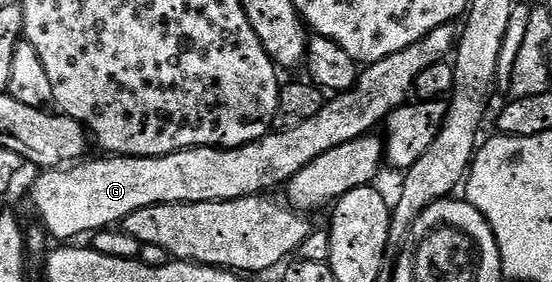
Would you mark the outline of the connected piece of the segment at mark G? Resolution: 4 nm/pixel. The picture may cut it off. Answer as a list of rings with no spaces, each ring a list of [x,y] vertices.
[[[453,24],[436,27],[423,41],[404,47],[404,51],[396,51],[396,55],[388,55],[379,61],[369,62],[359,72],[358,82],[347,93],[331,96],[323,104],[312,119],[304,119],[296,125],[282,127],[282,130],[271,131],[265,137],[256,139],[247,145],[235,149],[207,147],[204,149],[185,149],[163,157],[119,157],[117,155],[98,155],[95,161],[83,159],[69,167],[47,169],[37,174],[34,186],[30,189],[30,205],[43,229],[58,243],[70,243],[73,237],[93,235],[101,230],[117,226],[128,215],[140,211],[140,207],[152,207],[164,203],[208,203],[209,201],[231,201],[241,197],[256,197],[269,194],[269,189],[277,185],[285,186],[301,169],[308,167],[312,159],[320,159],[324,151],[332,151],[332,147],[340,147],[340,143],[348,143],[357,137],[367,136],[378,124],[385,122],[390,113],[407,104],[411,96],[414,80],[420,71],[428,71],[428,67],[443,64],[456,48],[456,29]]]

